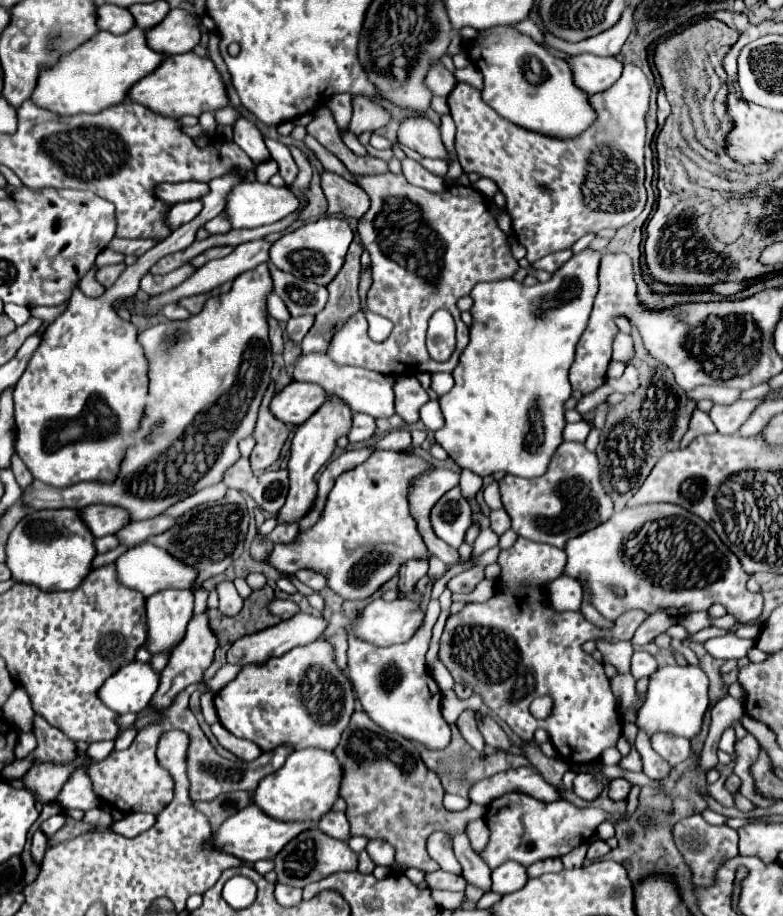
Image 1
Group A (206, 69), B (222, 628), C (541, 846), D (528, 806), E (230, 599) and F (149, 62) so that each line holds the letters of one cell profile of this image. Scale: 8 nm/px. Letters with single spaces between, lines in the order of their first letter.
A
B
C D
E
F

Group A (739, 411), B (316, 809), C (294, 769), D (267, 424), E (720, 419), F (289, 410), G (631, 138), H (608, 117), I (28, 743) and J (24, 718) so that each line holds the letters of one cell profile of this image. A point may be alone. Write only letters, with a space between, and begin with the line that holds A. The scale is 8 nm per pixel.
A E
B C
D
F
G H
I
J

